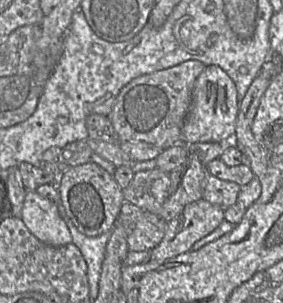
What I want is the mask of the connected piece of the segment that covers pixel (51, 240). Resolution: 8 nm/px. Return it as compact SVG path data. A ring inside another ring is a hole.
M27 191L20 219L29 232L43 244L60 247L72 242L72 236L54 201L36 191Z

